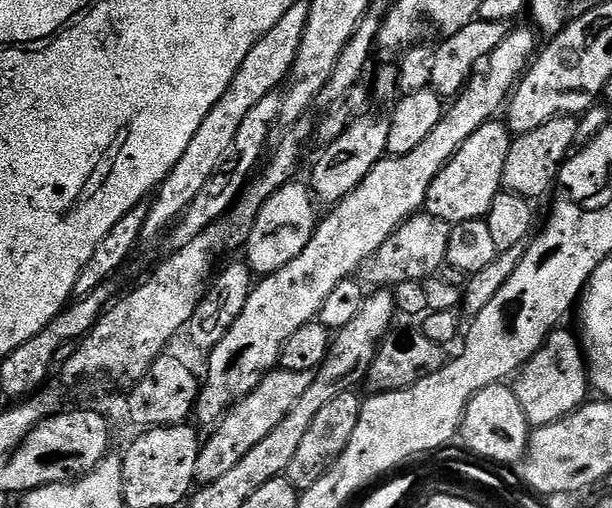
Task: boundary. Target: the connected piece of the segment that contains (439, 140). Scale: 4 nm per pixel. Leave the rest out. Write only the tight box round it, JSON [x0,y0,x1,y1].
[194,30,537,428]

